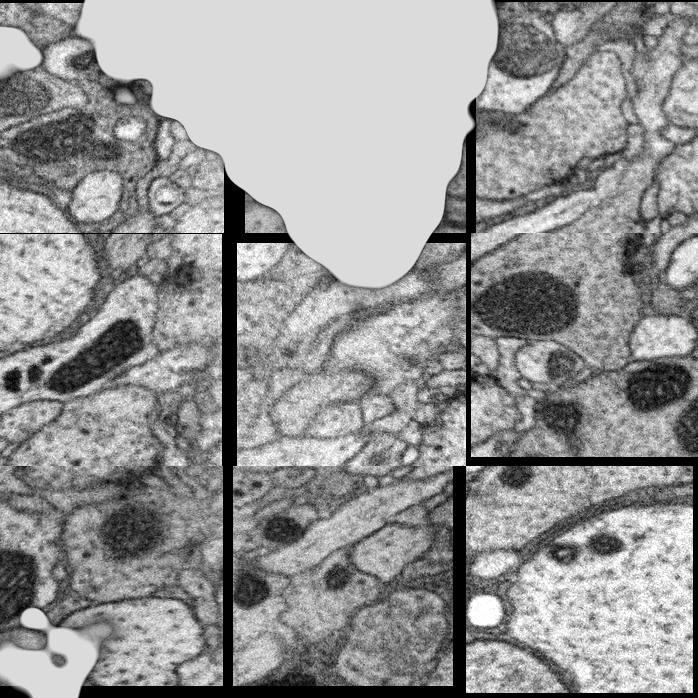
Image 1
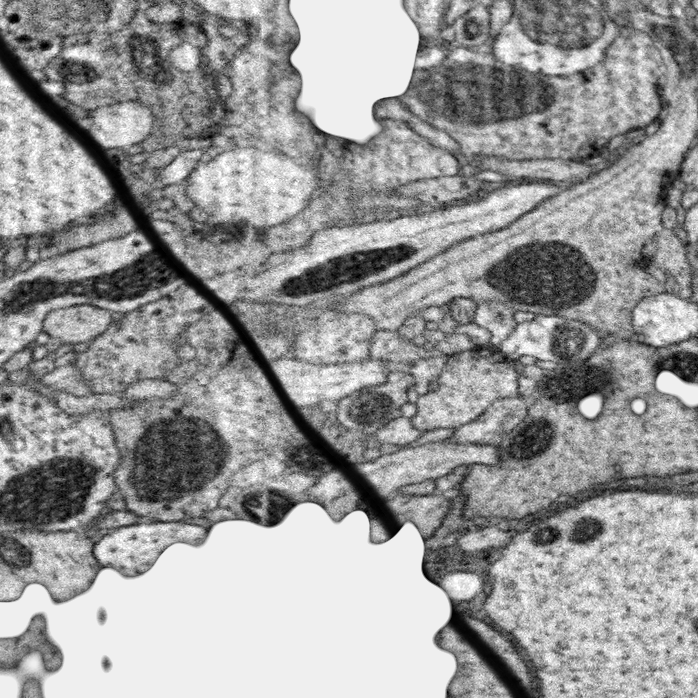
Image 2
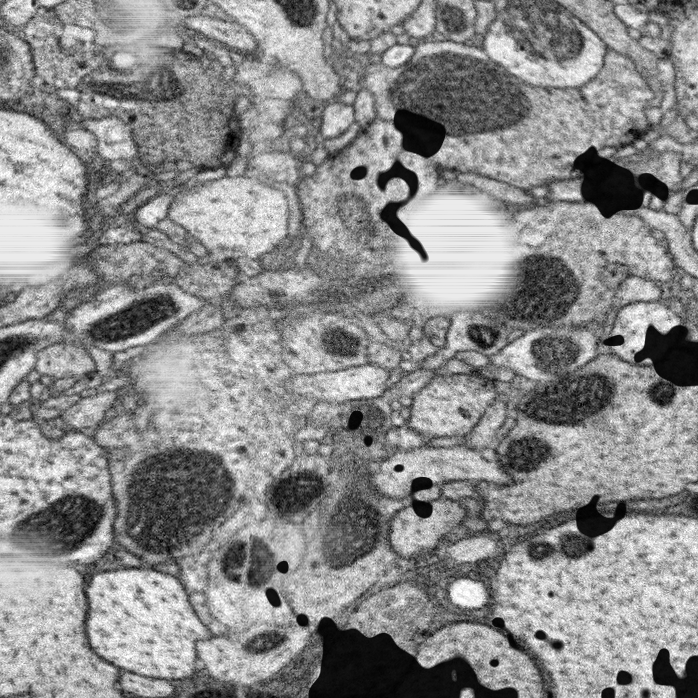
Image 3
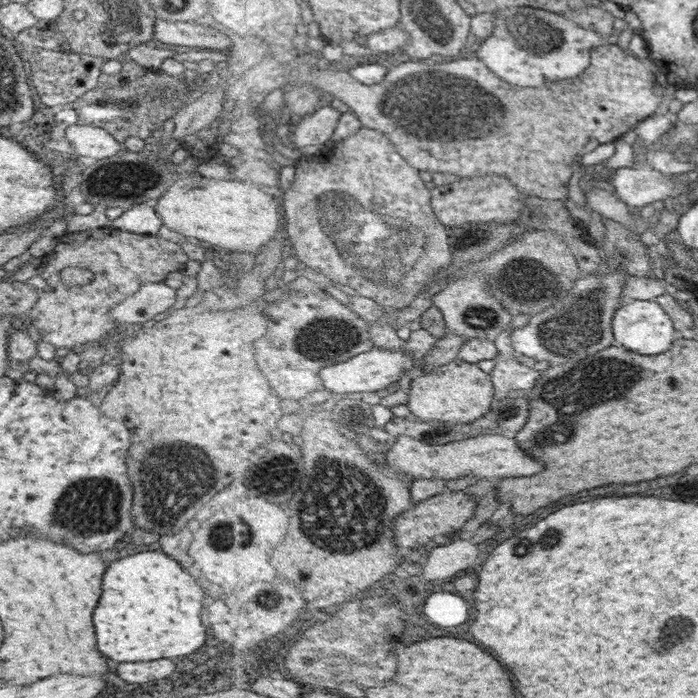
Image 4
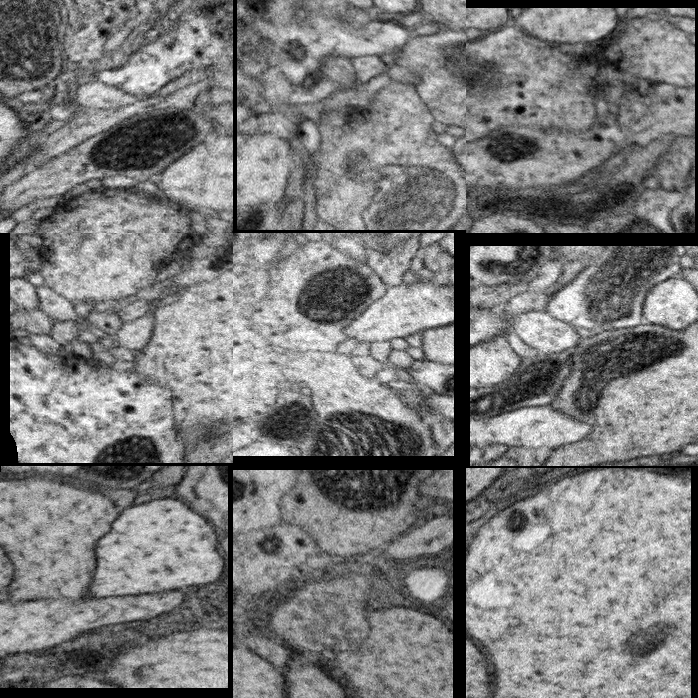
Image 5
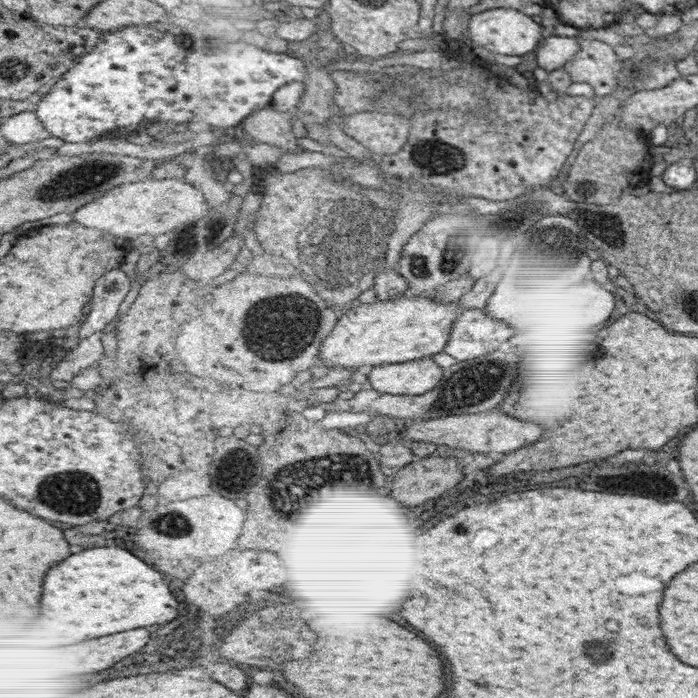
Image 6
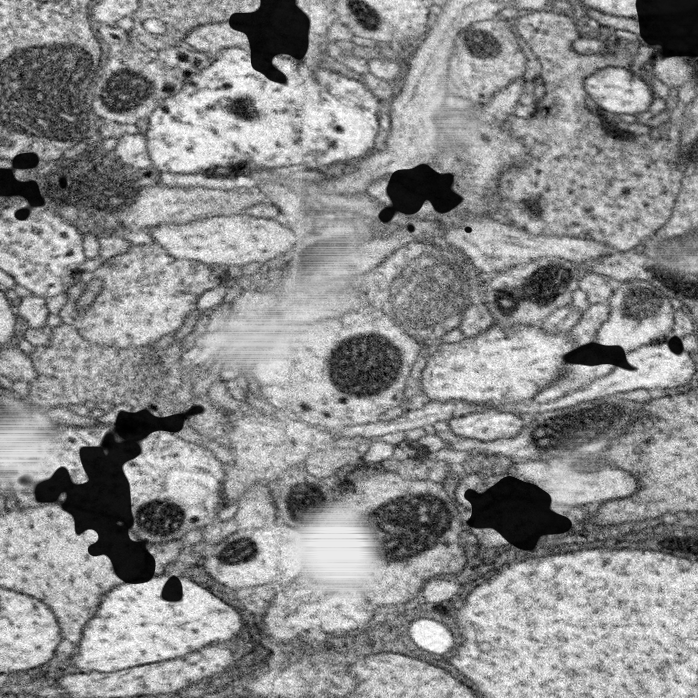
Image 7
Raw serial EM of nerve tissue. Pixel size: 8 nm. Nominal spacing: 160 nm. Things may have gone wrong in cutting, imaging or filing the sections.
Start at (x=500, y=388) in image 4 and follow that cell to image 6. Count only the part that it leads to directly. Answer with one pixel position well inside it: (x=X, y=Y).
(x=475, y=335)

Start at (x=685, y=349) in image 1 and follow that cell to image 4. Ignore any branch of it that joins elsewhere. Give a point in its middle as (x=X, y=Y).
(x=646, y=328)

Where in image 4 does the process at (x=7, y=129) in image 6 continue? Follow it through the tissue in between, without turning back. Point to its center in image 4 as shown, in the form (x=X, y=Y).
(x=90, y=142)

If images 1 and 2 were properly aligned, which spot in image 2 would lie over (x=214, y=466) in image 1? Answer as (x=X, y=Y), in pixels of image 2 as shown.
(x=247, y=391)

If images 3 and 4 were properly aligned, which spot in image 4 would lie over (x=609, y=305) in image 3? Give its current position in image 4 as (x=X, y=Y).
(x=612, y=304)

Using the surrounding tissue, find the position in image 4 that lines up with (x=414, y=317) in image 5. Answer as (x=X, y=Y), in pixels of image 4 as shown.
(x=400, y=367)

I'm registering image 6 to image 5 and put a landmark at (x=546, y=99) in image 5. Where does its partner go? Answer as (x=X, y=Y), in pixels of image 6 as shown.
(x=474, y=113)

